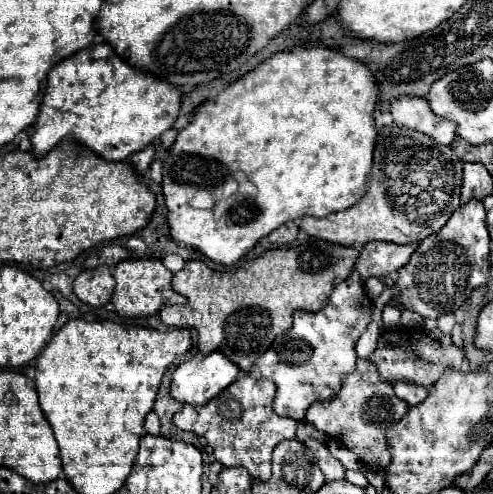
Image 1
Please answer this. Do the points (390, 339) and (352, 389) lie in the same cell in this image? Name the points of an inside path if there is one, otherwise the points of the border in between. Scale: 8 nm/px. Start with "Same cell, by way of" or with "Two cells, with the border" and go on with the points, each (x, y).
Two cells, with the border (369, 358), (377, 367), (381, 378), (385, 382), (392, 383)

